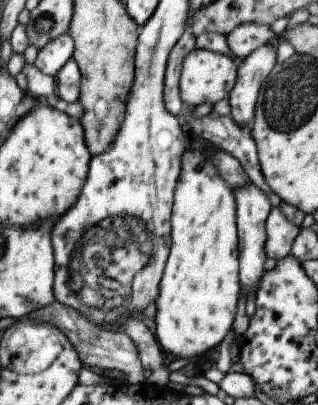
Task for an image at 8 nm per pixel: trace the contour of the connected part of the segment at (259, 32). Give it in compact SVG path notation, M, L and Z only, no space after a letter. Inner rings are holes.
M261 23L239 25L226 38L229 50L235 59L245 58L256 48L281 39L281 37L277 38L269 25L262 25Z

